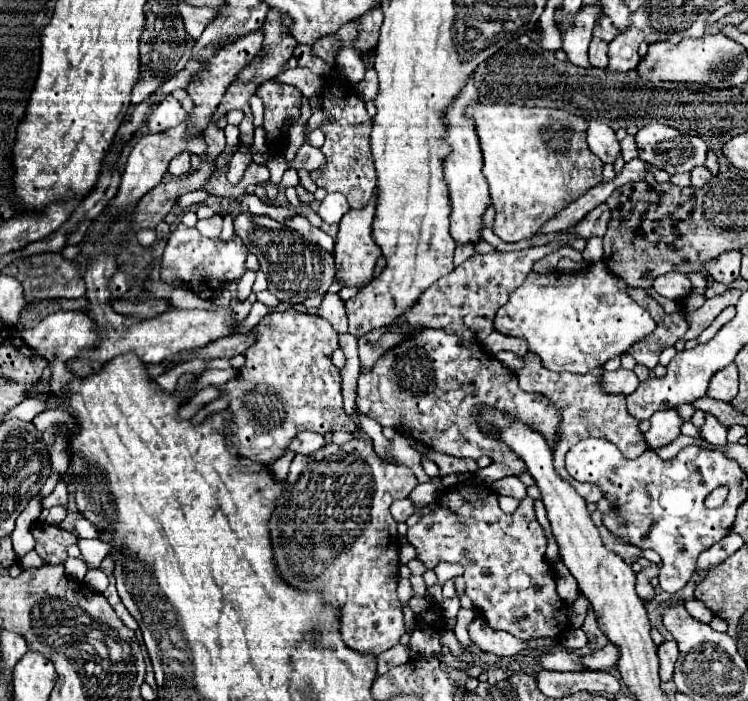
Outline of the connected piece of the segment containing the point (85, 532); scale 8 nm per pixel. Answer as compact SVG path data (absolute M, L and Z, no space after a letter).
M76 520L76 526L74 526L78 538L98 538L98 528L92 526L90 520Z

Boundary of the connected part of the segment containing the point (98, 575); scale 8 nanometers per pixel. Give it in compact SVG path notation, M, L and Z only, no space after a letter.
M90 568L90 570L86 572L86 576L84 576L84 582L86 582L90 588L94 588L96 592L104 592L106 586L108 586L108 578L106 578L104 572L98 570L98 568Z

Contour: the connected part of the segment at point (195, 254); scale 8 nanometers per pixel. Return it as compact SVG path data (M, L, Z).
M178 224L176 230L170 234L164 256L162 256L162 280L166 284L172 284L174 280L184 282L192 292L196 292L200 298L210 298L214 290L222 288L226 282L240 278L246 268L248 250L240 242L238 236L232 236L230 240L220 238L204 238L196 228L188 228L184 224Z

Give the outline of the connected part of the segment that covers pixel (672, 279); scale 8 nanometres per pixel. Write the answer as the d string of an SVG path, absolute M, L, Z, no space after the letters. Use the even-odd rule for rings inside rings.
M670 272L670 274L664 274L664 276L658 276L654 280L654 286L652 286L660 296L664 298L670 298L670 300L680 300L684 298L686 294L690 294L692 290L692 284L690 280L680 274L680 272Z

